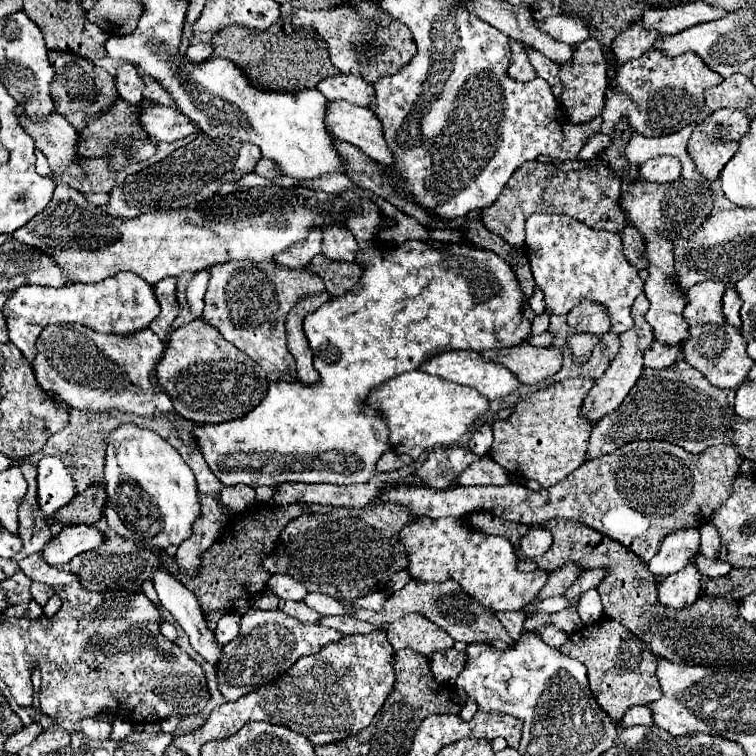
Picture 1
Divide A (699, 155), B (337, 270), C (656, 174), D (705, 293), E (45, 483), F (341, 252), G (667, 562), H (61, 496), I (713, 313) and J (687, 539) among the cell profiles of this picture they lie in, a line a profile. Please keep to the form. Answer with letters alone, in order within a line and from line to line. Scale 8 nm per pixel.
A
B
C
D I
E H
F
G J

